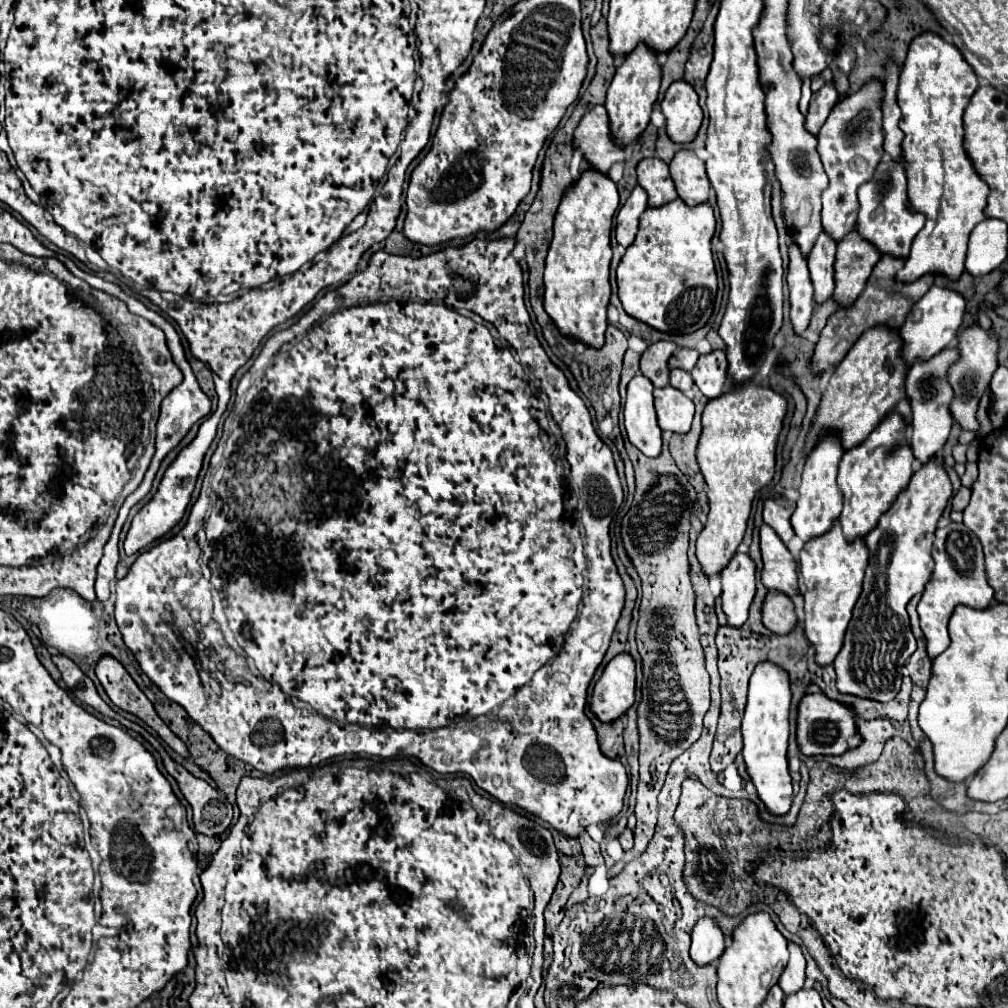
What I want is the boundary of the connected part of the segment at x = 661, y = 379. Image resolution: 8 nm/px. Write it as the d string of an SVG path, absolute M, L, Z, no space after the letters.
M659 341L647 347L647 351L641 355L641 373L655 385L665 387L669 385L669 369L667 361L675 351L675 343L671 341Z

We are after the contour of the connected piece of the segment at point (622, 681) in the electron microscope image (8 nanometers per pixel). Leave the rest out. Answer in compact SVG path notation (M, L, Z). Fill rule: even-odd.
M623 653L609 661L603 677L595 683L591 695L591 713L603 721L613 723L635 703L635 663L631 655Z

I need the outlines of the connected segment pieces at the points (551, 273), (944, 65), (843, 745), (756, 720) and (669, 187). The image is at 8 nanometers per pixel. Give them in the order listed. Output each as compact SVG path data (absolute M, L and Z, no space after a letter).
M589 169L575 181L555 215L553 241L545 261L543 307L563 337L601 349L607 329L607 305L611 297L611 221L619 207L617 185L603 173Z
M923 33L923 37L913 39L905 67L899 75L897 103L903 111L899 129L903 131L901 151L903 151L903 161L905 161L905 175L909 181L907 207L915 213L925 215L925 227L915 235L907 263L897 273L899 283L913 283L921 279L923 275L943 275L951 281L957 281L961 273L965 271L963 263L965 263L969 233L973 231L977 223L985 221L983 209L987 207L989 187L975 173L973 163L969 161L963 149L963 113L965 113L967 101L973 97L977 87L979 87L977 75L973 73L969 63L961 57L955 45L943 41L939 35L933 35L933 33Z
M823 693L805 695L797 707L797 747L799 747L799 751L807 757L845 753L847 751L847 739L857 733L853 717L855 715L849 707L843 707L837 701L823 697Z
M769 661L759 663L749 681L749 695L741 723L743 735L741 755L747 775L751 777L759 799L763 801L763 805L771 815L787 815L793 801L791 775L787 767L789 707L791 707L791 689L787 673Z
M641 159L637 165L637 181L647 191L649 207L659 207L677 197L669 167L661 159Z

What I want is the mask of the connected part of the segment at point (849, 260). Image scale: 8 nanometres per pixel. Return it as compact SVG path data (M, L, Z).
M851 231L837 243L835 289L831 297L841 309L847 309L857 301L879 259L881 255L875 253L875 247L861 239L857 231Z

